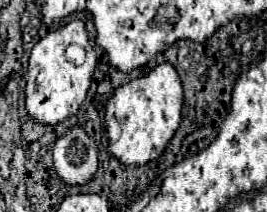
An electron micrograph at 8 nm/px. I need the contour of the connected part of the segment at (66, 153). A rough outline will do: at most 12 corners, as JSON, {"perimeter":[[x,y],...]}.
{"perimeter":[[81,125],[55,141],[53,163],[69,185],[97,171],[97,145]]}

